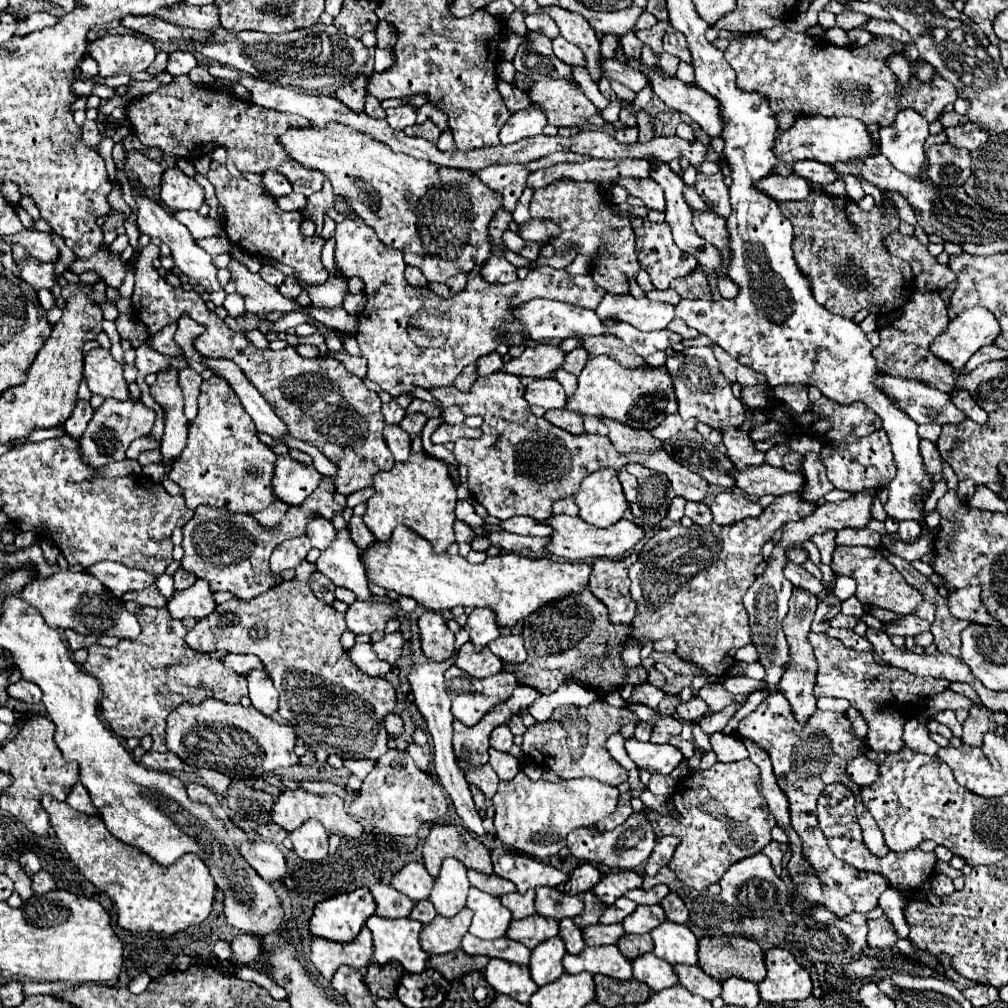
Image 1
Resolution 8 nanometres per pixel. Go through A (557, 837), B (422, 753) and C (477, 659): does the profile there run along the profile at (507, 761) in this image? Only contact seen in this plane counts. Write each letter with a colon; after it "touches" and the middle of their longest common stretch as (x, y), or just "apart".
A: touches (510, 779)
B: apart
C: apart

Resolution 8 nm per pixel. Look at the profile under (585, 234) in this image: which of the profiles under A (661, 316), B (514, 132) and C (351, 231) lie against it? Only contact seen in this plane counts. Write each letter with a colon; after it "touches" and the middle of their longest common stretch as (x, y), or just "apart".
A: touches (617, 293)
B: apart
C: touches (597, 283)

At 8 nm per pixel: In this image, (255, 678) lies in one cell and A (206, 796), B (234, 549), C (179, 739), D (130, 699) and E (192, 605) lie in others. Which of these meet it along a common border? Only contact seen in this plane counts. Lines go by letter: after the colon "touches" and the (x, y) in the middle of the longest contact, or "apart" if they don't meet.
A: apart
B: apart
C: touches (261, 712)
D: touches (247, 685)
E: apart

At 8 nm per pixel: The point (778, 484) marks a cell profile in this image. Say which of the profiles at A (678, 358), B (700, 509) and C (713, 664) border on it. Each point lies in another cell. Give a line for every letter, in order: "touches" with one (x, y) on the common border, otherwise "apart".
A: touches (749, 466)
B: apart
C: touches (788, 493)

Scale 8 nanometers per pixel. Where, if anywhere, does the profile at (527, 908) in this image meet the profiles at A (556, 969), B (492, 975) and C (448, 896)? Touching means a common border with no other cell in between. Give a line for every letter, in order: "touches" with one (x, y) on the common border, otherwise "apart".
A: apart
B: apart
C: apart

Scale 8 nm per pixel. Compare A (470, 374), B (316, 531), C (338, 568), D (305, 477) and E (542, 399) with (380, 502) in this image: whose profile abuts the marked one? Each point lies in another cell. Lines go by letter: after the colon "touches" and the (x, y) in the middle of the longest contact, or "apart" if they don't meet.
A: apart
B: apart
C: apart
D: apart
E: apart

